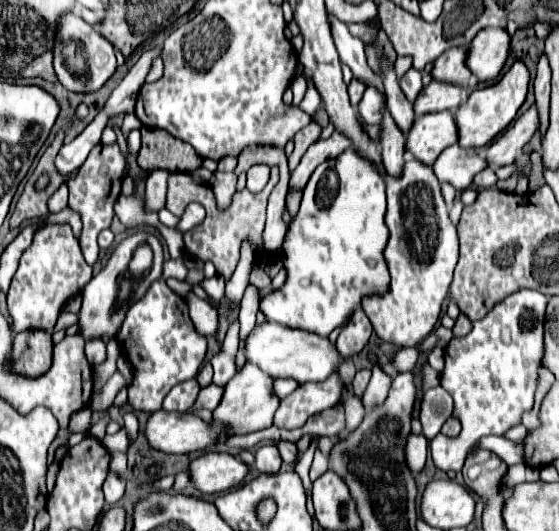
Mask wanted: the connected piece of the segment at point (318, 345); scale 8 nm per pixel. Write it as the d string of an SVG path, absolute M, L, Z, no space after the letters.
M276 322L256 324L254 330L244 340L246 360L254 362L262 372L272 378L294 378L298 384L316 382L328 378L340 366L340 354L336 346L318 334L286 328Z

